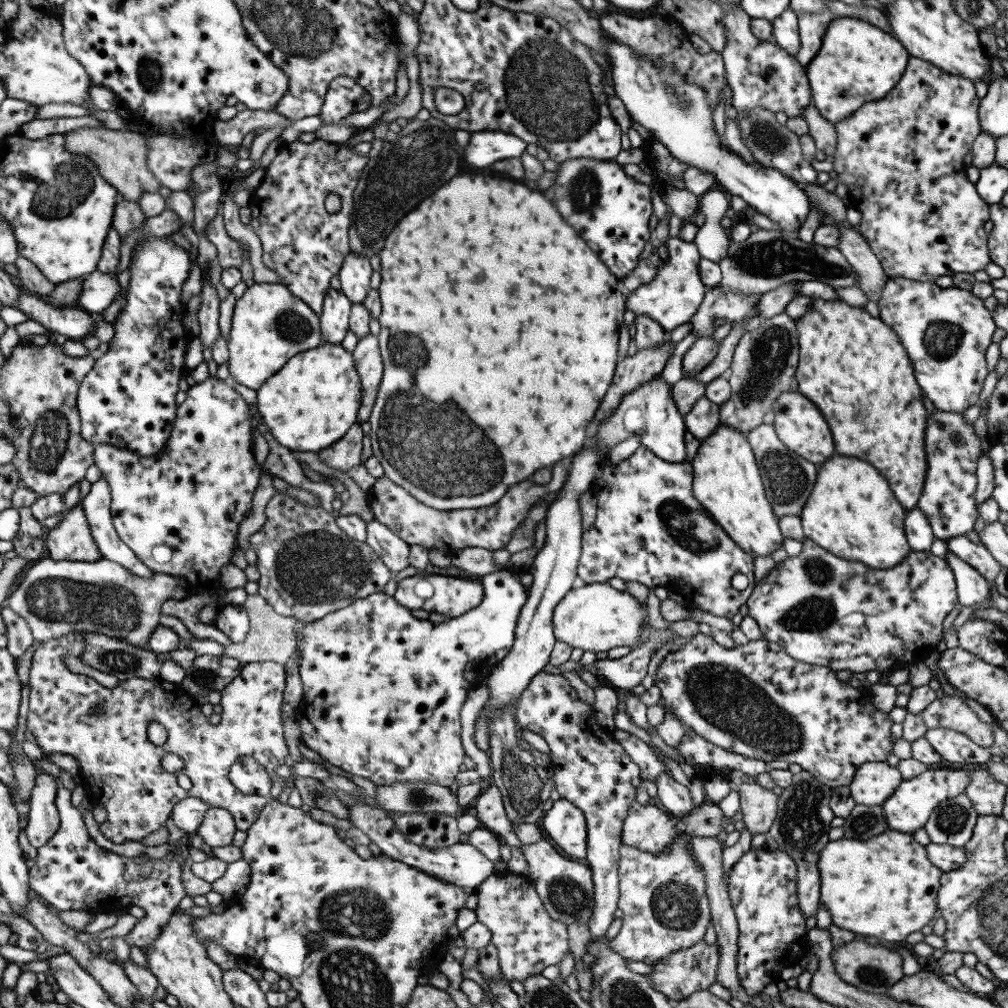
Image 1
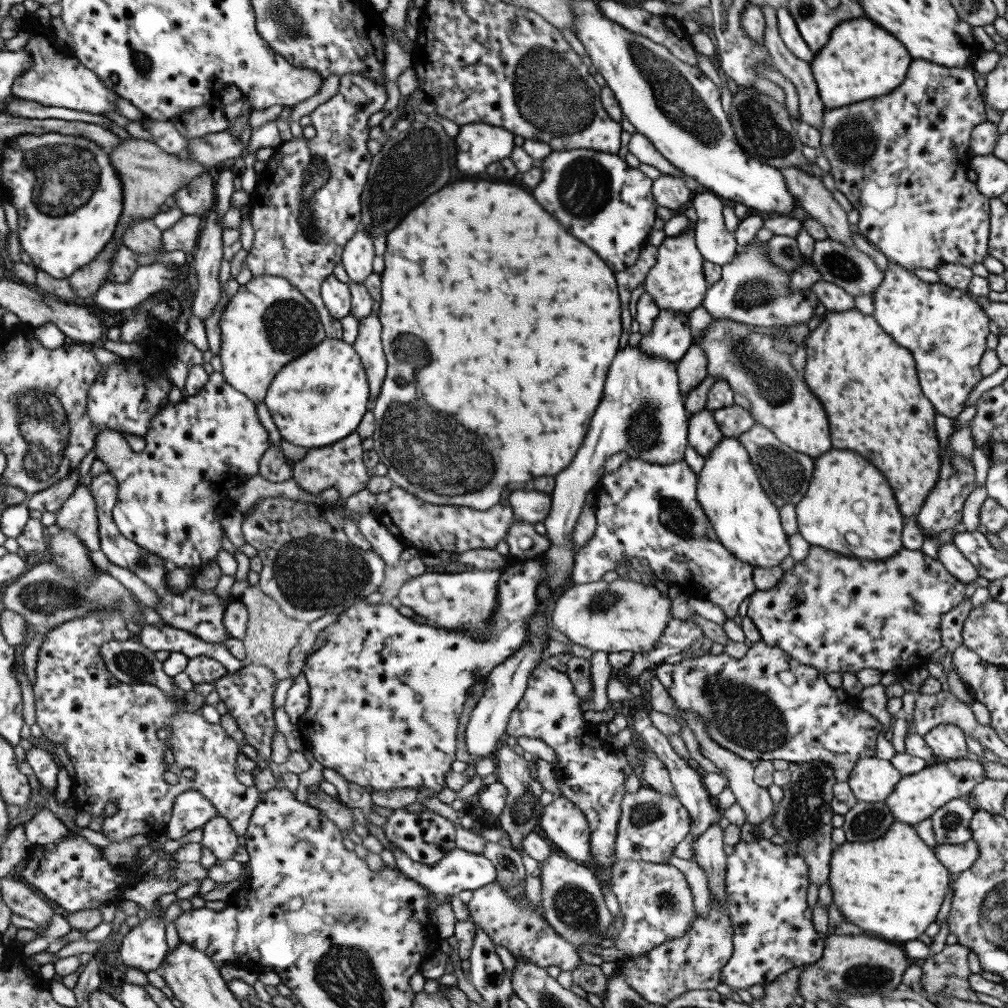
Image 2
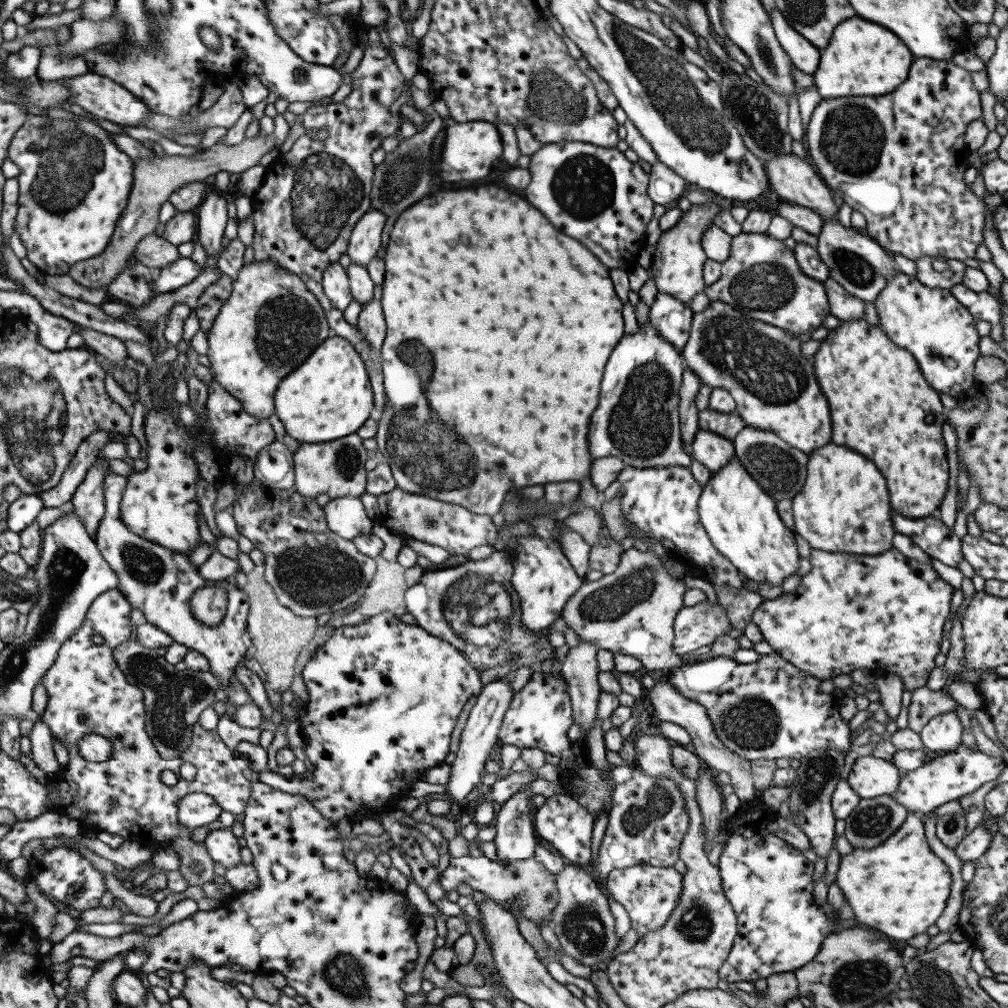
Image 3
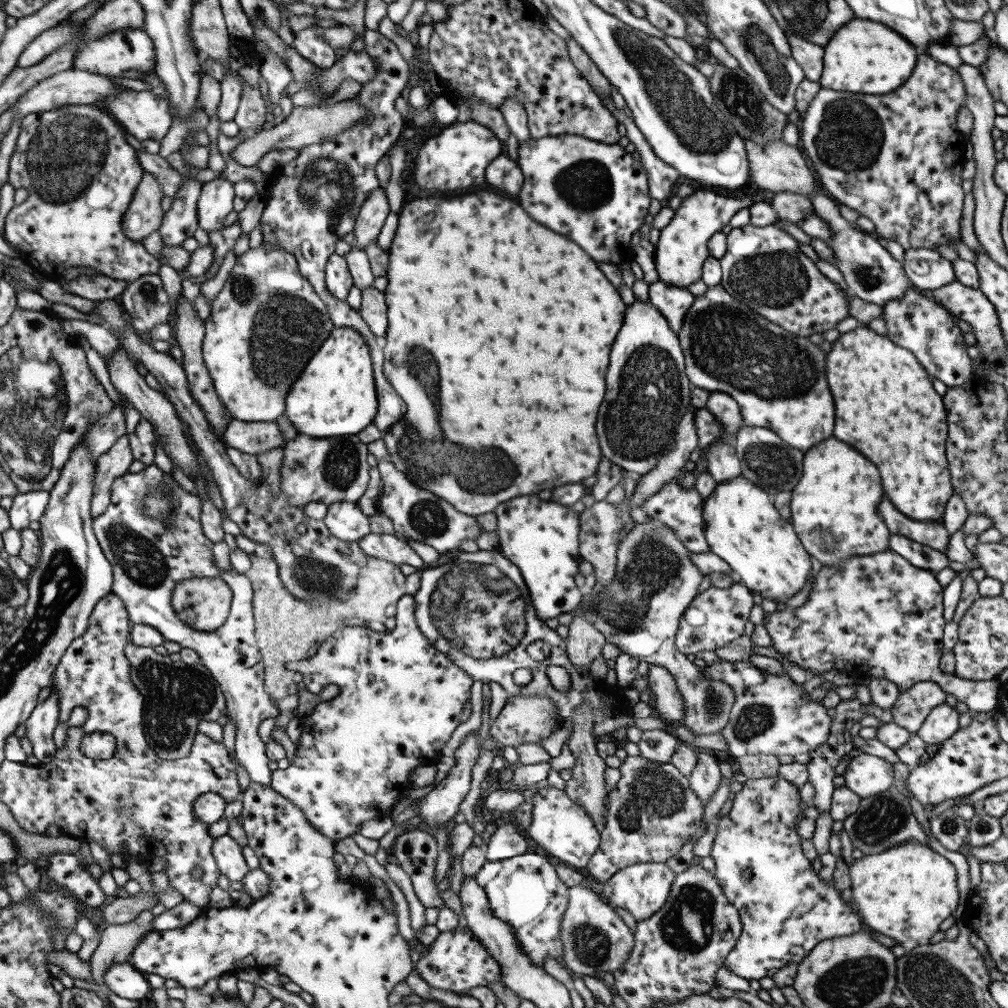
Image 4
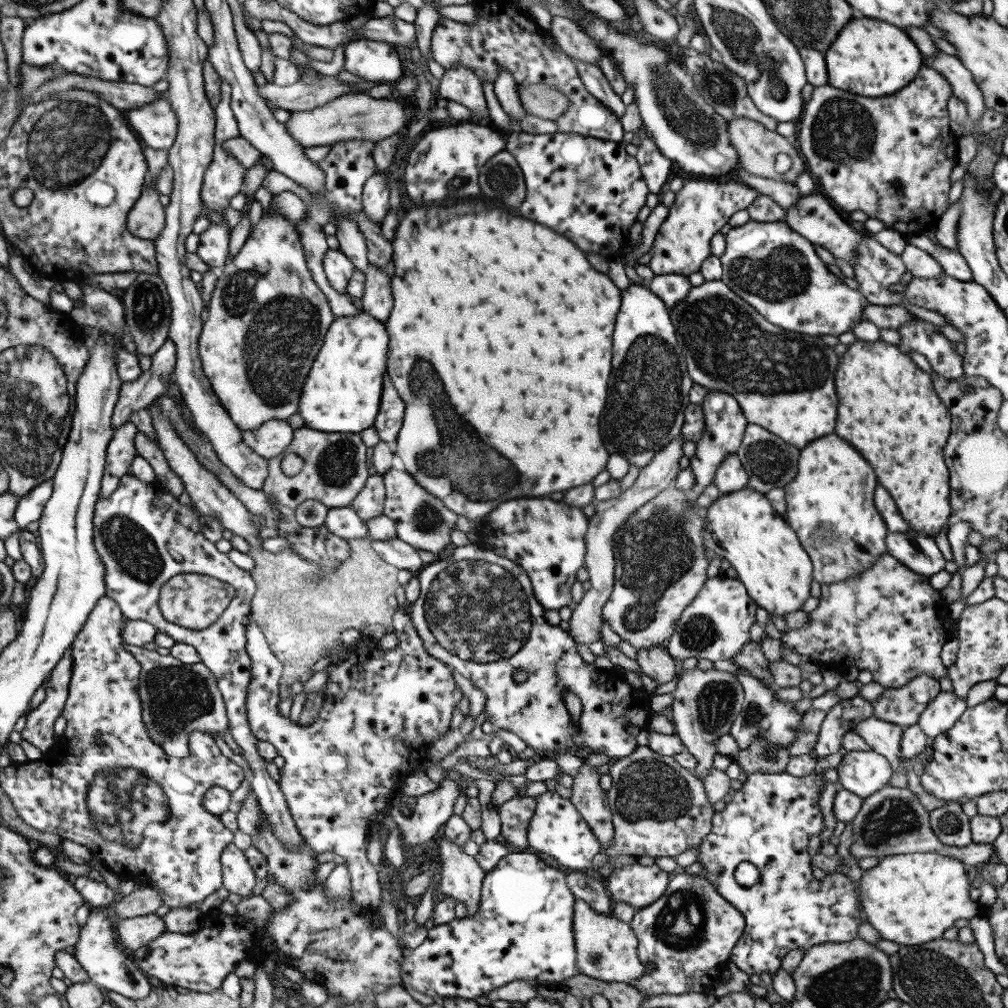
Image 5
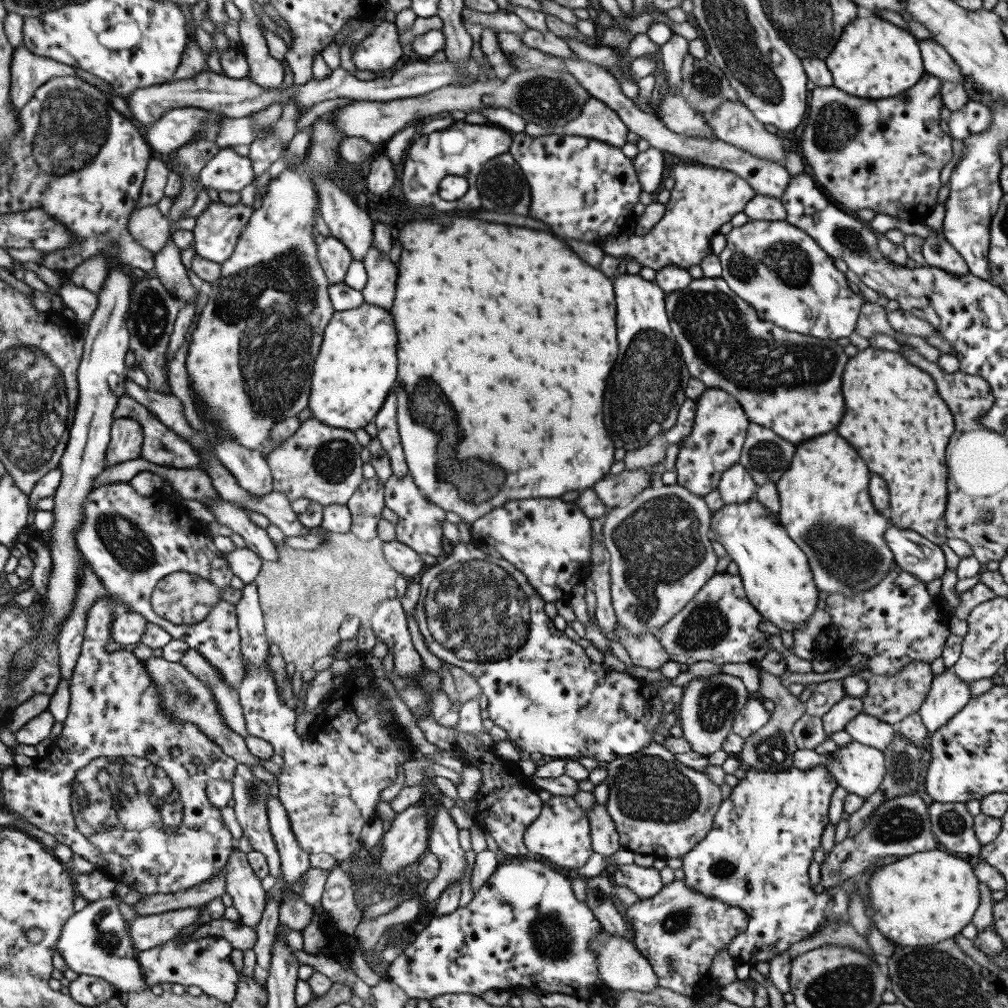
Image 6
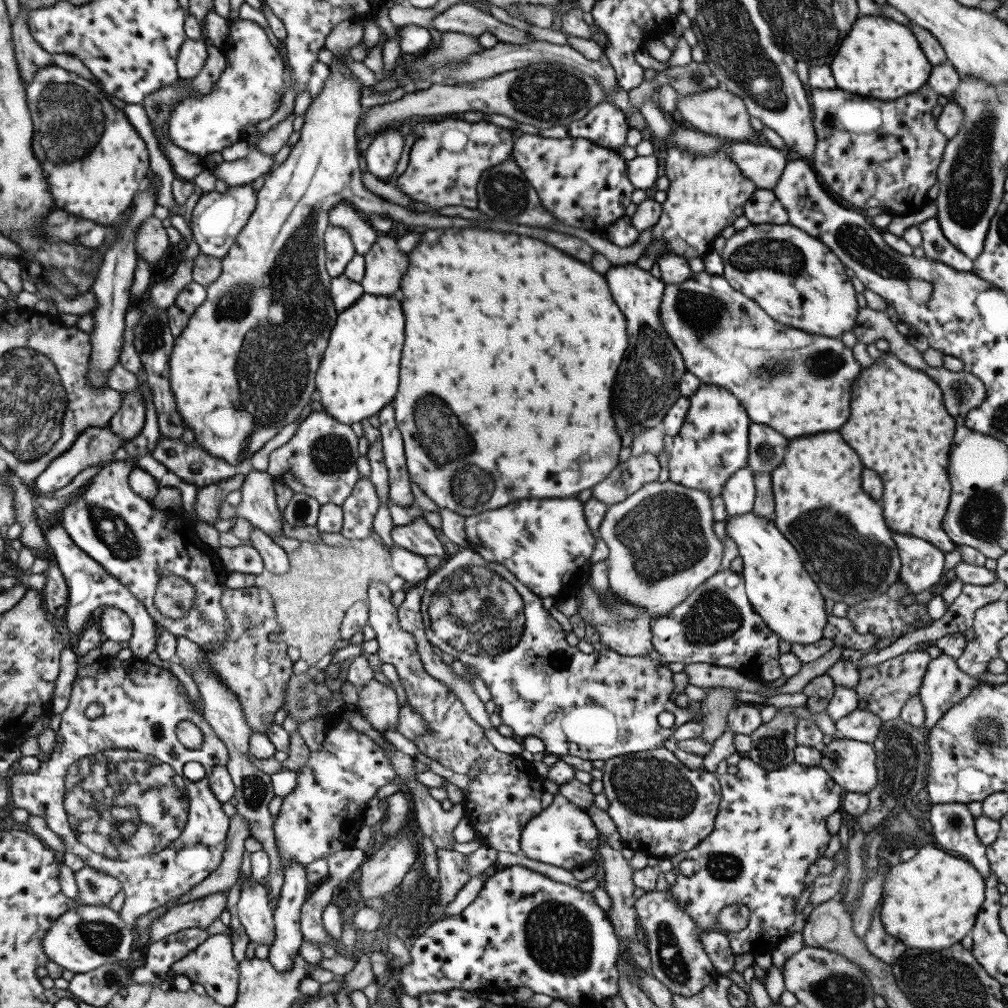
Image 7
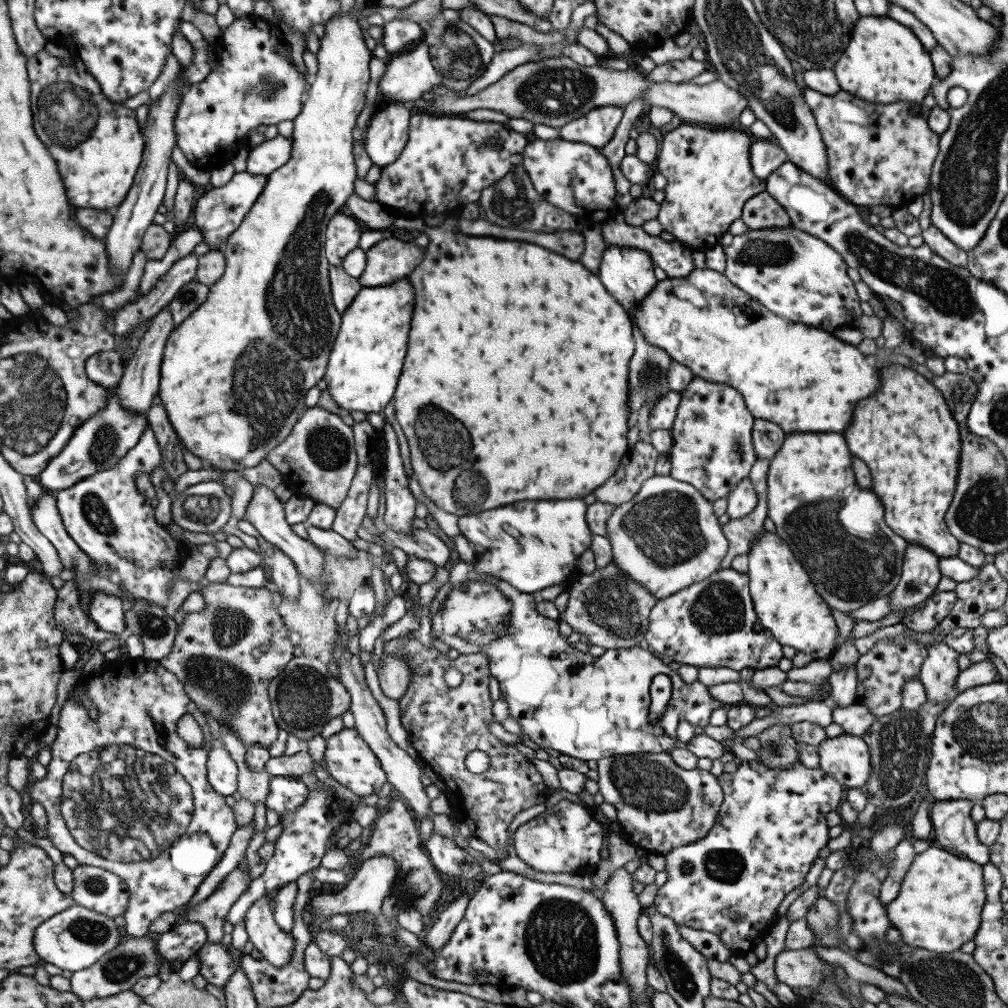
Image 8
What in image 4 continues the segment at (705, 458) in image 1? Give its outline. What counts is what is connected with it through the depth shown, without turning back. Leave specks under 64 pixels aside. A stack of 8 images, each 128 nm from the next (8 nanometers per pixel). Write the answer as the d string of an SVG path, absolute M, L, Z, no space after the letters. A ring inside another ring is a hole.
M715 441L704 449L707 450L706 470L718 484L715 491L703 501L703 529L710 551L730 565L746 588L758 592L768 600L786 603L806 584L806 579L811 574L811 554L804 548L791 521L784 520L776 510L773 496L742 476L741 462L733 444Z

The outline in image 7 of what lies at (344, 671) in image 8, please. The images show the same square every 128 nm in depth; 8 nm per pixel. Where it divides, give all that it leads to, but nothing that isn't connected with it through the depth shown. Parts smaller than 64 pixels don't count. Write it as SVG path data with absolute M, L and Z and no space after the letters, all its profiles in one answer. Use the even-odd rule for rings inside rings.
M390 745L388 748L388 753L386 754L390 758L390 762L398 775L398 778L402 780L401 786L403 791L407 791L412 795L412 802L414 802L414 817L415 825L418 825L419 830L421 830L421 836L429 836L434 843L434 846L443 848L443 849L453 849L452 839L450 835L453 834L454 828L458 825L458 822L464 817L464 808L462 802L458 802L453 809L450 811L443 810L442 804L440 801L434 799L430 795L429 787L423 785L417 779L417 773L414 771L414 761L415 759L404 754L404 752L399 752Z

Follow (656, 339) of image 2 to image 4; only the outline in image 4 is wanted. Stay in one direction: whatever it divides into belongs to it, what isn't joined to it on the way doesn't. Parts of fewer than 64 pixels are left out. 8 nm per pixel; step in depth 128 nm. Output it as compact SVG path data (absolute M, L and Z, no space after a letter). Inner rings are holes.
M660 279L649 286L649 301L660 309L668 321L670 330L678 336L682 332L682 321L692 306L695 297L687 288L666 284Z

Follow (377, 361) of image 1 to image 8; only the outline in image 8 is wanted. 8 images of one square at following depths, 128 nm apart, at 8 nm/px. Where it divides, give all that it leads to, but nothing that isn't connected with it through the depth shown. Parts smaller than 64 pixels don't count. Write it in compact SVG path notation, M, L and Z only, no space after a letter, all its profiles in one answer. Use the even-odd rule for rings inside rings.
M389 234L385 240L376 243L366 251L367 264L364 273L357 279L363 287L375 287L408 277L422 263L424 252L426 252L426 248L420 247L412 241L399 240Z

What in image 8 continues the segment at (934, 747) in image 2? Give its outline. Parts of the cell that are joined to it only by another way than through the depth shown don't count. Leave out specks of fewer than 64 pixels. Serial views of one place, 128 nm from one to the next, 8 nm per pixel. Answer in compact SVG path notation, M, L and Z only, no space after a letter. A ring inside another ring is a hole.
M944 640L927 646L928 654L921 664L919 680L926 690L927 700L932 704L940 702L952 702L958 694L956 679L960 674L958 657L956 652Z

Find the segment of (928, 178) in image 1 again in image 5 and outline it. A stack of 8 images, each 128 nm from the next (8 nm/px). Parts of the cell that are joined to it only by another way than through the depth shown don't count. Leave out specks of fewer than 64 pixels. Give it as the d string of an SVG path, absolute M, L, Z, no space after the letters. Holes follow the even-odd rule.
M922 65L916 78L886 98L862 98L832 86L814 87L810 100L798 119L798 142L806 170L820 182L834 204L852 213L860 210L869 218L882 220L888 230L903 234L910 244L912 235L934 228L948 210L950 187L958 175L954 158L959 136L950 129L947 100L954 95L950 83L939 70Z

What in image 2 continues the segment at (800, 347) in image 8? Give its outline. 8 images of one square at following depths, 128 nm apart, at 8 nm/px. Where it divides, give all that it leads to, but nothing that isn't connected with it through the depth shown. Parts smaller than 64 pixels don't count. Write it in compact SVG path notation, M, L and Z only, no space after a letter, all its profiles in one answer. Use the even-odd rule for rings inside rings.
M729 318L712 319L711 324L704 330L704 338L697 343L707 358L707 376L726 381L733 392L738 392L750 400L750 411L756 423L765 426L774 433L774 436L789 446L793 451L808 455L812 458L828 452L830 444L830 430L824 406L818 398L810 392L802 373L796 371L790 363L789 354L777 351L772 338L766 334L754 332L751 326L734 322Z

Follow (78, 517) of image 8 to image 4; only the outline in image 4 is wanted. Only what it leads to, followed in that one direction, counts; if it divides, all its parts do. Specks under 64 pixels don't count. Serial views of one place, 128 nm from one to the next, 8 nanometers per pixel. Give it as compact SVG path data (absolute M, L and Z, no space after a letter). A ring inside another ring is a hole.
M156 465L144 468L138 474L127 473L116 478L112 483L111 499L103 513L93 518L93 529L100 543L101 549L113 568L112 590L124 603L129 619L134 624L154 627L165 640L177 642L181 648L195 650L202 659L201 663L218 682L220 690L224 693L225 709L228 719L236 725L236 759L250 776L250 780L271 787L272 770L268 767L268 756L264 742L258 735L258 727L265 719L274 719L279 715L279 710L270 702L269 695L264 692L264 665L257 640L255 639L255 618L253 617L253 588L249 578L243 573L238 573L234 568L225 571L217 567L212 552L213 543L204 535L200 526L200 512L202 502L197 495L187 492L178 485L173 476L158 469ZM169 486L169 508L171 515L167 521L151 519L143 513L143 500L153 488ZM189 578L221 578L232 589L233 607L230 616L222 627L210 632L196 630L182 622L176 611L172 608L172 589L177 582Z

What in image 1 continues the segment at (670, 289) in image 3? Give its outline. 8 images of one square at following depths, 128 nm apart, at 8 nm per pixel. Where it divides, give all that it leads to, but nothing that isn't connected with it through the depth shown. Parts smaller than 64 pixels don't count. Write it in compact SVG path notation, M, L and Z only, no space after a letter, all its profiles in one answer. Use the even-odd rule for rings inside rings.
M668 238L665 244L668 249L668 259L664 261L658 274L648 283L626 293L626 310L634 312L635 316L648 315L662 328L663 332L672 332L678 326L690 322L702 304L708 287L698 275L698 263L701 257L693 242L682 239Z

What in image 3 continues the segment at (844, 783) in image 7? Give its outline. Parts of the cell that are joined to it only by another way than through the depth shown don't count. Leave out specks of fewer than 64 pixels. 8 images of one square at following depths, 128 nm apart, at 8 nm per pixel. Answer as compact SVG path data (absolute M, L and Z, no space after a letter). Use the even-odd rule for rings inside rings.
M871 755L853 762L847 781L861 799L869 799L895 793L901 779L894 763Z

